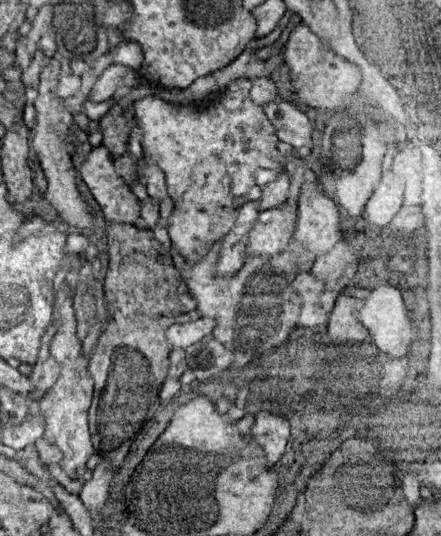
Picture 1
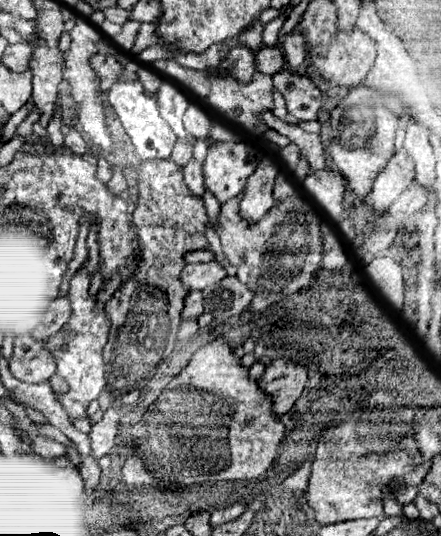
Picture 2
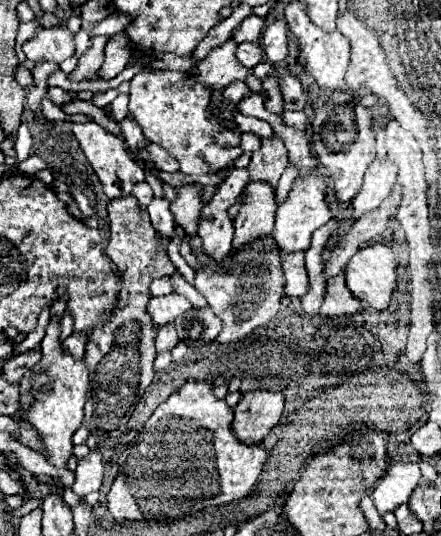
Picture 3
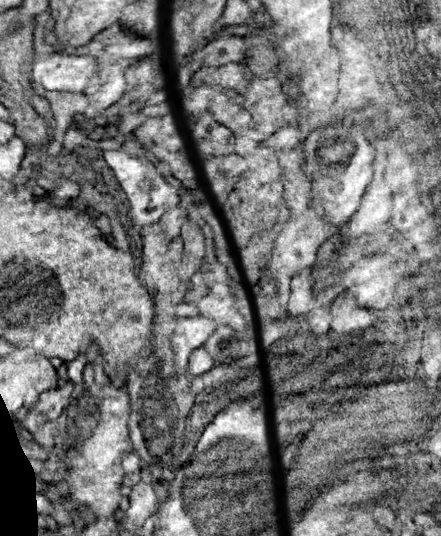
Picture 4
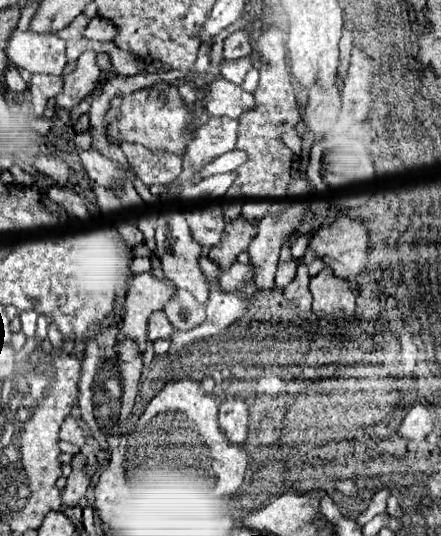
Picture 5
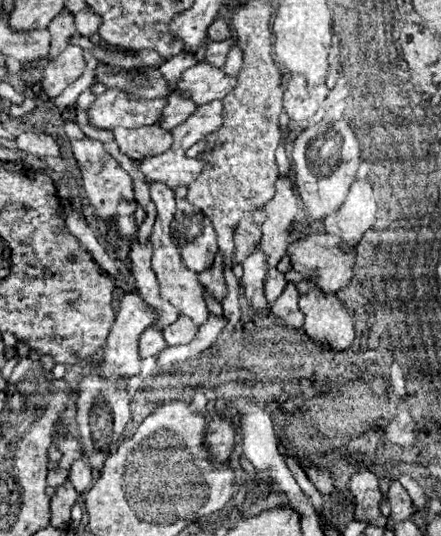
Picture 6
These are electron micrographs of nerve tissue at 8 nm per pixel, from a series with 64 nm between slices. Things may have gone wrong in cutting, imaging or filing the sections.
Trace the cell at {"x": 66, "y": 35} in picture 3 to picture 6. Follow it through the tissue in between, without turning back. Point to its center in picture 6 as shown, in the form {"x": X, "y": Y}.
{"x": 28, "y": 47}

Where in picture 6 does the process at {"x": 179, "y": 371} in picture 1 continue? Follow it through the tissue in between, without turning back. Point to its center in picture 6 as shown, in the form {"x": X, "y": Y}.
{"x": 151, "y": 342}

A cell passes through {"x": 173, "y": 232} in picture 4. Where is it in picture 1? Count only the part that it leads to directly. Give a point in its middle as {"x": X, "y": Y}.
{"x": 151, "y": 208}

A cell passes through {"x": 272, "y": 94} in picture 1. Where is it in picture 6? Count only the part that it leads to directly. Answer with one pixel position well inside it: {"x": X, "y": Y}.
{"x": 217, "y": 52}

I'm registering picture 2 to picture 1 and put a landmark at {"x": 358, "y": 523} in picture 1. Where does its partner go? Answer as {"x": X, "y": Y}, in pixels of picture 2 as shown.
{"x": 371, "y": 471}

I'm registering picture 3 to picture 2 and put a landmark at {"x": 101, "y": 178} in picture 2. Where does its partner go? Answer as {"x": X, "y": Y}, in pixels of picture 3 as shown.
{"x": 71, "y": 213}

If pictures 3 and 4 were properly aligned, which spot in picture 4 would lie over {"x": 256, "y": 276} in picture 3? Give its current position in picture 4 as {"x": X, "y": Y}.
{"x": 265, "y": 295}

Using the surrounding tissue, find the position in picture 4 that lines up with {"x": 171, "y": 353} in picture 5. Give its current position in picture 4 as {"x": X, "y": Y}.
{"x": 215, "y": 386}

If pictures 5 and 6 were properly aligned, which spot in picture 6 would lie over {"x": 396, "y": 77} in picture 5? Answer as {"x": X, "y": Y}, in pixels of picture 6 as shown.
{"x": 383, "y": 62}

